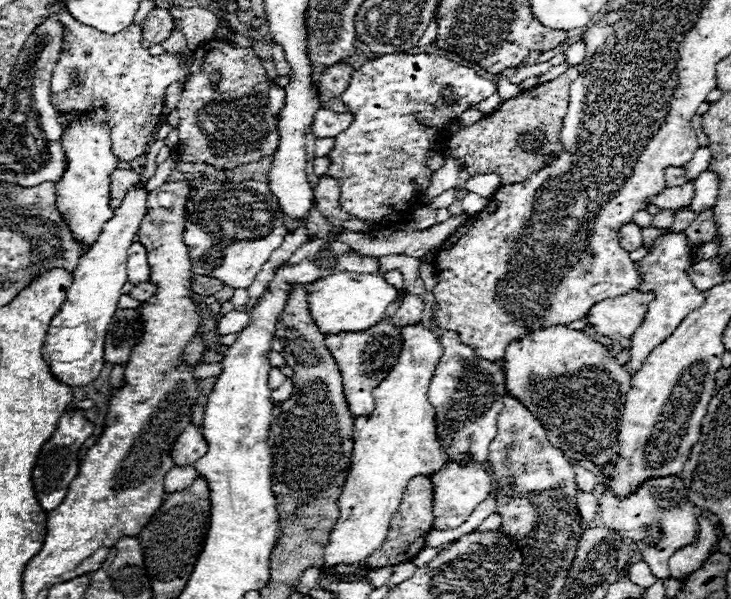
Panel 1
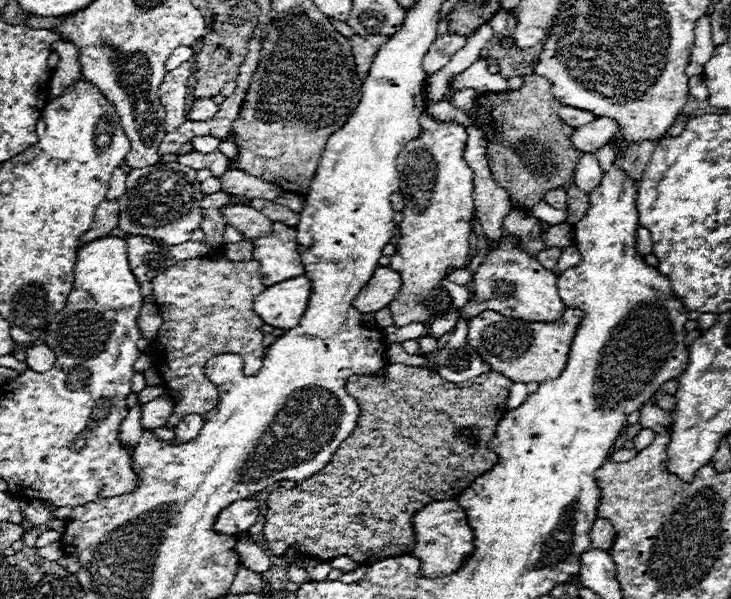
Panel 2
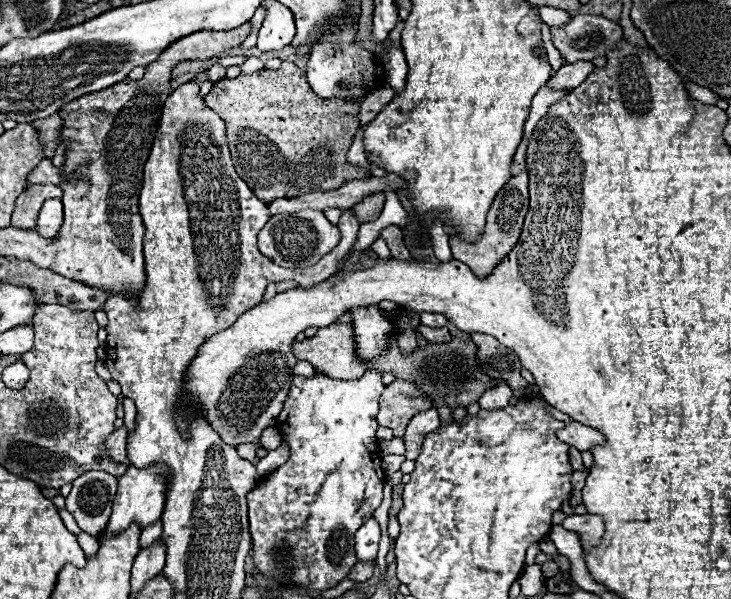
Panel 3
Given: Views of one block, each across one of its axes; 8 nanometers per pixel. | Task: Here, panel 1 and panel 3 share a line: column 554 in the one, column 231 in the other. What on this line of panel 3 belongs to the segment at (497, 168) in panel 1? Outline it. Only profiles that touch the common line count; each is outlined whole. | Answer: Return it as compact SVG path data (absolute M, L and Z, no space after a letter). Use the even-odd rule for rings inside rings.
M282 62L282 66L276 70L264 68L252 74L238 74L236 78L222 78L206 94L206 104L226 122L228 146L236 172L266 204L282 196L300 196L302 192L326 192L330 188L340 188L348 180L370 176L366 170L346 162L346 152L356 130L360 128L356 116L360 100L348 102L316 96L308 86L306 76L292 62Z

